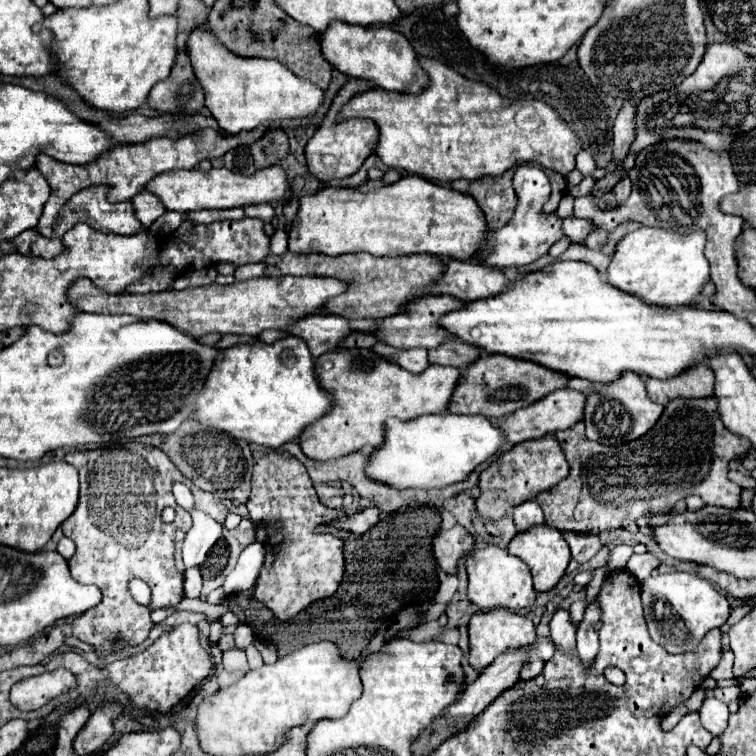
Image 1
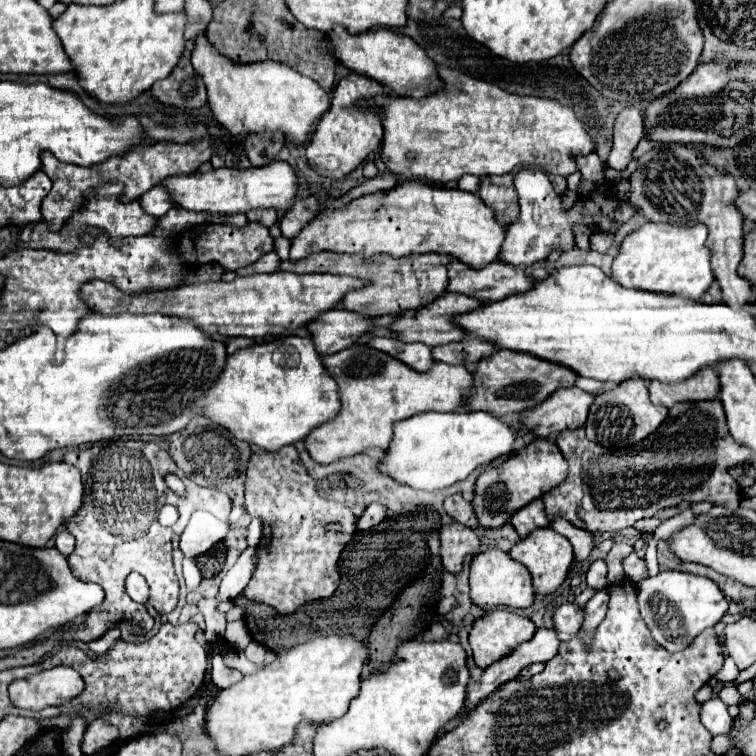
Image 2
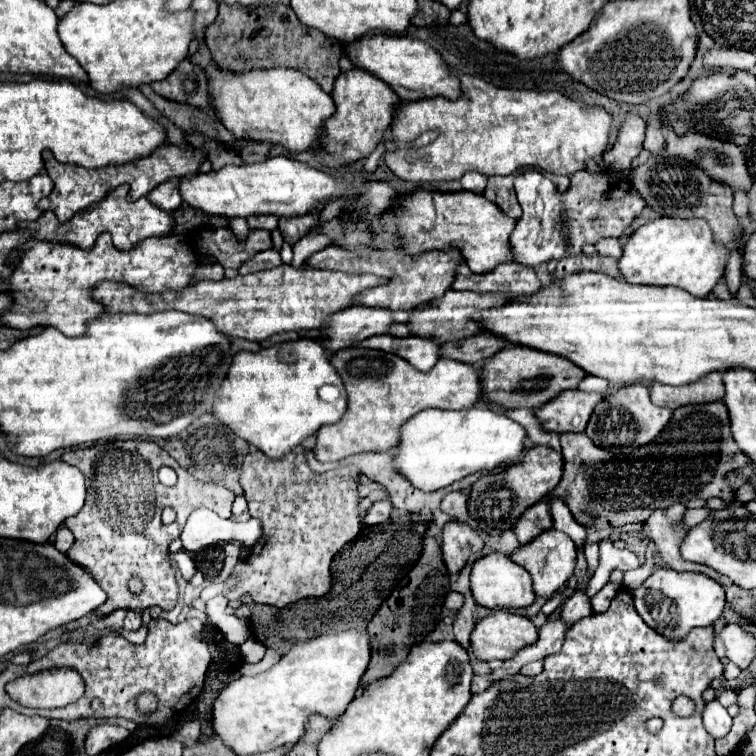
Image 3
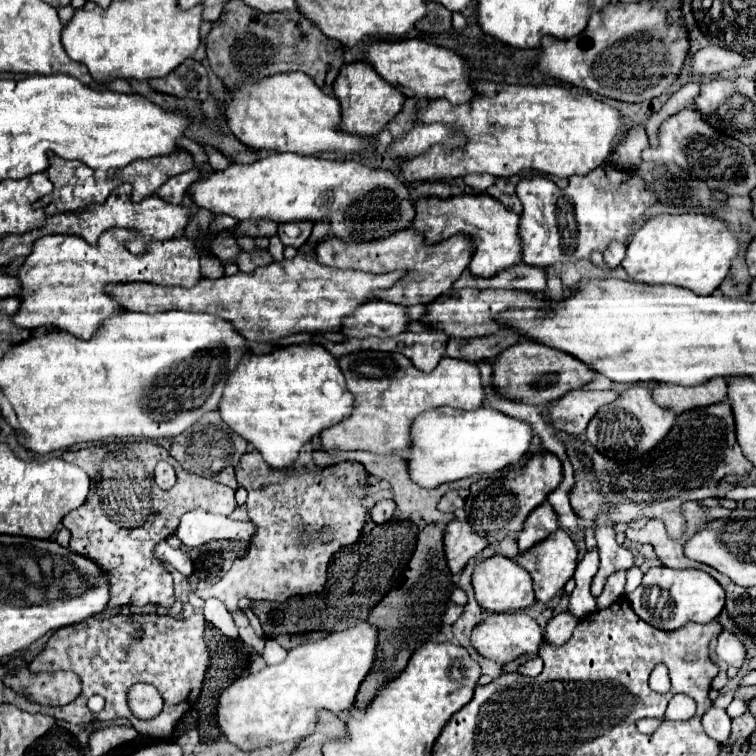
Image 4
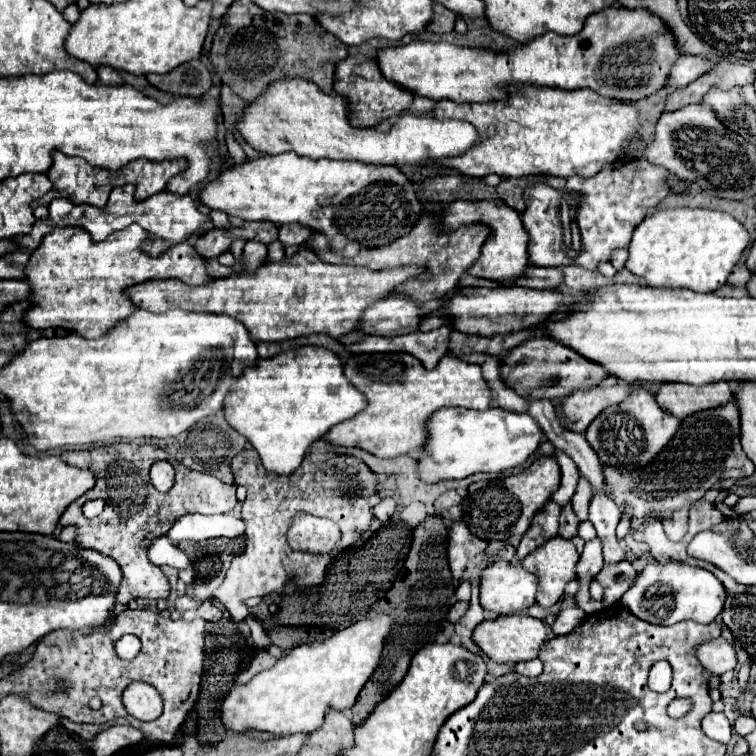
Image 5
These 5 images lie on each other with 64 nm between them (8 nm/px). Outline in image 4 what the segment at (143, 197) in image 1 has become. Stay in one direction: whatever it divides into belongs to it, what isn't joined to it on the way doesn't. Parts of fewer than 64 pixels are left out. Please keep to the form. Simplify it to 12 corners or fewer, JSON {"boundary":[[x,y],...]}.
{"boundary":[[200,168],[170,178],[158,198],[180,204],[190,184],[200,180]]}

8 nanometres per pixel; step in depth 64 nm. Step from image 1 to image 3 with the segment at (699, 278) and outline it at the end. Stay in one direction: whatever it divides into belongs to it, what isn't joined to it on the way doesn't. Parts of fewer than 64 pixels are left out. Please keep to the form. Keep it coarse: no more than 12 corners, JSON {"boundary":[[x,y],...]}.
{"boundary":[[700,218],[640,226],[618,260],[628,284],[706,298],[728,248]]}

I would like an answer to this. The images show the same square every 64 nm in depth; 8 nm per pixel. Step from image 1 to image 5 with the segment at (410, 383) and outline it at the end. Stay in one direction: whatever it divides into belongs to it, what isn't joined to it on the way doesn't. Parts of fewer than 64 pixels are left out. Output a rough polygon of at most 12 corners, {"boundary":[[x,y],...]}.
{"boundary":[[358,354],[344,374],[368,406],[332,446],[420,452],[442,406],[486,410],[480,366],[446,354]]}

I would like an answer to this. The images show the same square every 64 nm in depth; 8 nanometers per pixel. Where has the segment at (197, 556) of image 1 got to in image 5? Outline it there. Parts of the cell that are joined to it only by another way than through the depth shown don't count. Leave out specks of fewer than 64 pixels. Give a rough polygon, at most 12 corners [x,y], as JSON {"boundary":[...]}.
{"boundary":[[184,514],[172,542],[244,536],[240,518]]}

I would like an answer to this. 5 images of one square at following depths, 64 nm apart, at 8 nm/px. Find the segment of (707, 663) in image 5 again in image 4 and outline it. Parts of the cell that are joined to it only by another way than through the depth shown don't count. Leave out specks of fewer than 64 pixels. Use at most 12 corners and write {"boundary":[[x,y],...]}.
{"boundary":[[736,634],[718,636],[712,658],[720,666],[740,668],[746,646]]}

